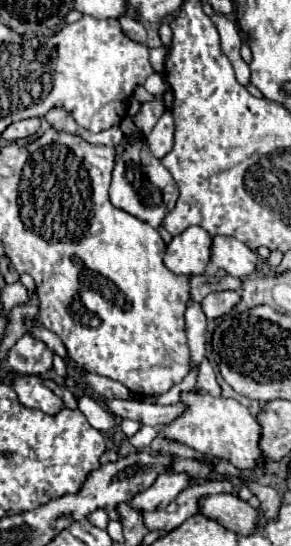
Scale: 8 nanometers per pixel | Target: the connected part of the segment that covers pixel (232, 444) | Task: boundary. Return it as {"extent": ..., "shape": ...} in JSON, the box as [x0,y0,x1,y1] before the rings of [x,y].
{"extent":[162,389,260,469],"shape":[[[200,389],[182,391],[180,403],[186,407],[186,411],[162,427],[164,439],[184,443],[184,445],[196,449],[198,453],[204,453],[210,457],[226,459],[232,465],[236,465],[238,469],[256,469],[258,467],[256,461],[260,457],[260,449],[258,449],[260,425],[256,423],[256,419],[250,415],[250,411],[244,405],[240,405],[234,399],[212,397],[210,393],[200,391]]]}

